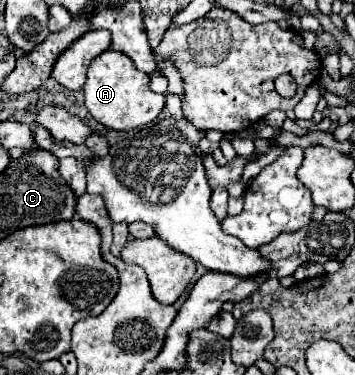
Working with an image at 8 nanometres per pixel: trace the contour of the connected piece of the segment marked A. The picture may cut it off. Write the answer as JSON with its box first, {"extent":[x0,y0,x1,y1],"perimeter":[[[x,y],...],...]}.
{"extent":[83,49,165,131],"perimeter":[[[107,49],[97,59],[91,61],[87,71],[87,83],[83,87],[85,93],[85,107],[89,113],[103,123],[105,127],[111,127],[115,131],[135,129],[143,127],[151,121],[155,121],[165,105],[165,97],[153,93],[149,89],[149,79],[145,73],[141,73],[125,53]]]}

